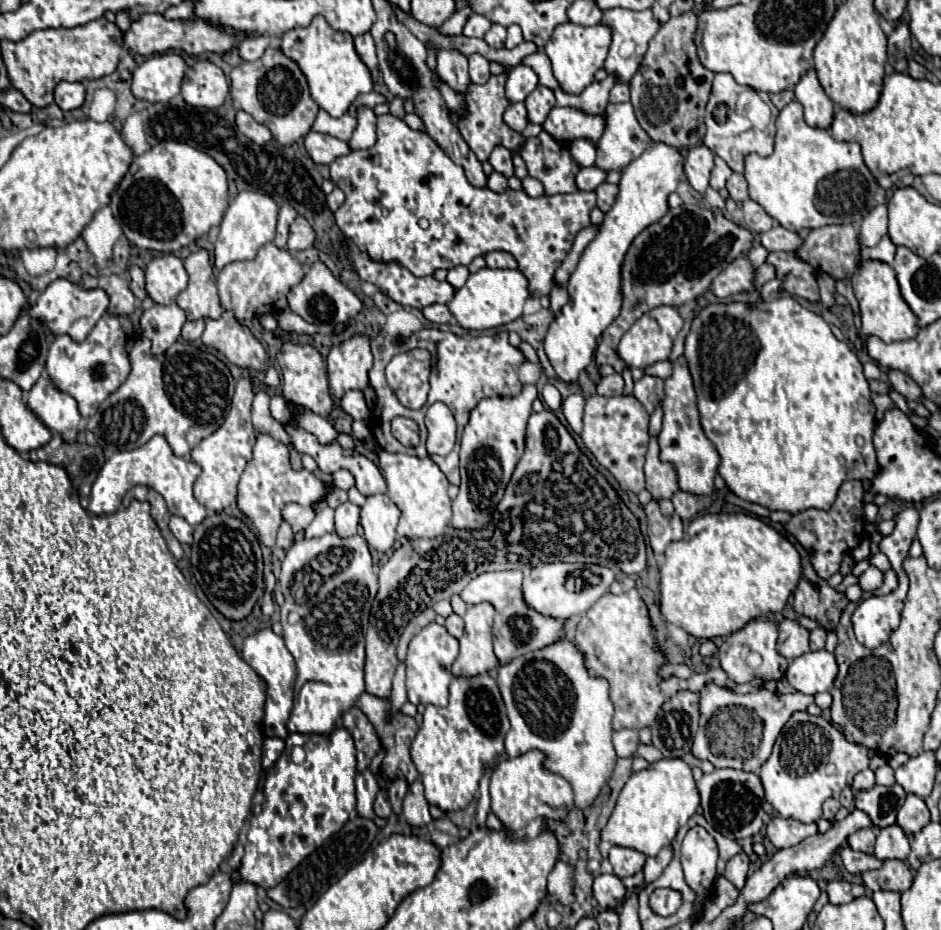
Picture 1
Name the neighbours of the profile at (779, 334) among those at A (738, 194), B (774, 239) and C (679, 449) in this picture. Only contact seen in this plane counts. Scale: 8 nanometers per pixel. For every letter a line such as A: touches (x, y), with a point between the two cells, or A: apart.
A: apart
B: apart
C: touches (699, 413)

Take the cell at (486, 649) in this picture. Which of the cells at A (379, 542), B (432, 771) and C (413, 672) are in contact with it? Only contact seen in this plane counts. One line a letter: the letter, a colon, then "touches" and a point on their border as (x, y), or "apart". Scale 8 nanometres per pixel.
A: apart
B: touches (471, 676)
C: touches (455, 658)

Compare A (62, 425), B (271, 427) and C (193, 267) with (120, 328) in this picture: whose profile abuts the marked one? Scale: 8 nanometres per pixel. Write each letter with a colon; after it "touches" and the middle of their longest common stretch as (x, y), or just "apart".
A: touches (65, 392)
B: apart
C: apart

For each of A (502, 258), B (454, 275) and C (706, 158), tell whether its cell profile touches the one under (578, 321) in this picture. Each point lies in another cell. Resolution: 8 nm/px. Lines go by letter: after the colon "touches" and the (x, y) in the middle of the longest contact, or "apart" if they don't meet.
A: apart
B: apart
C: touches (683, 168)

